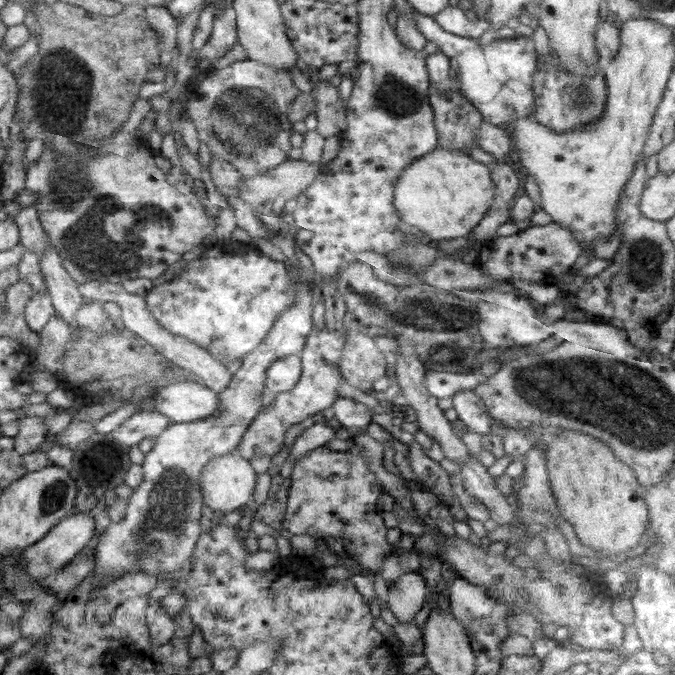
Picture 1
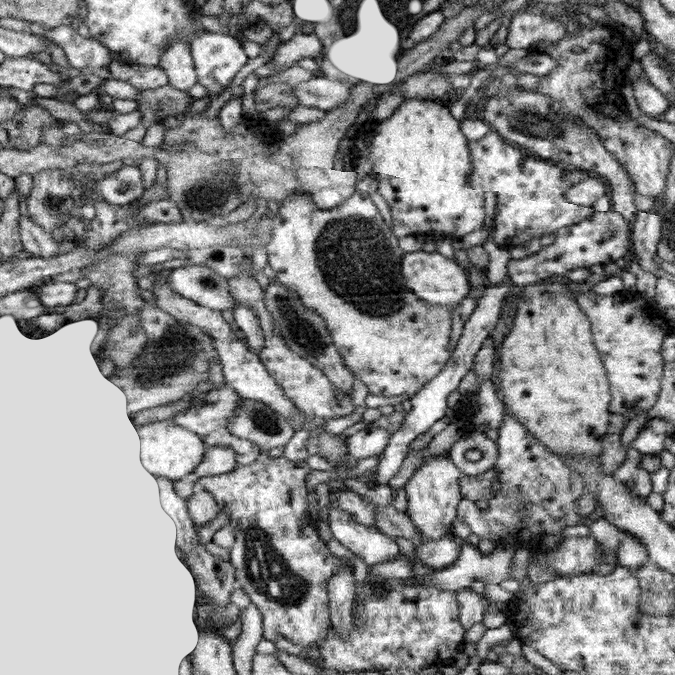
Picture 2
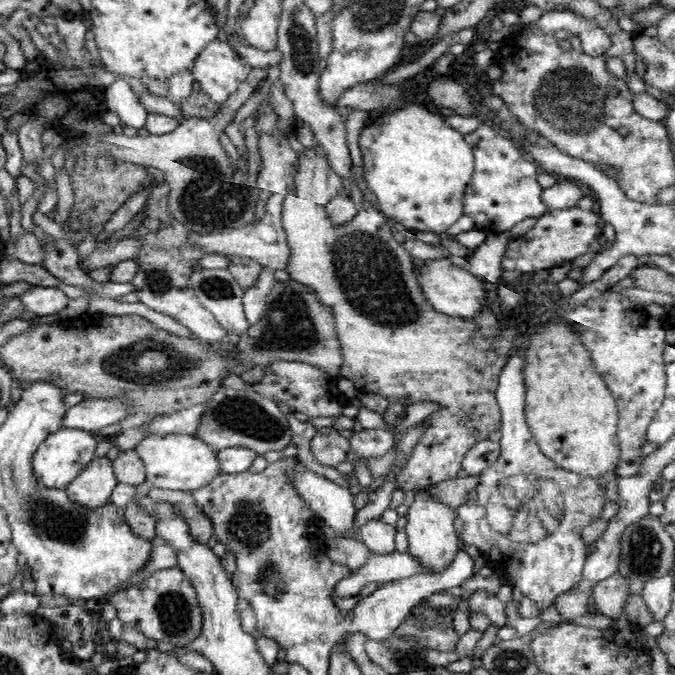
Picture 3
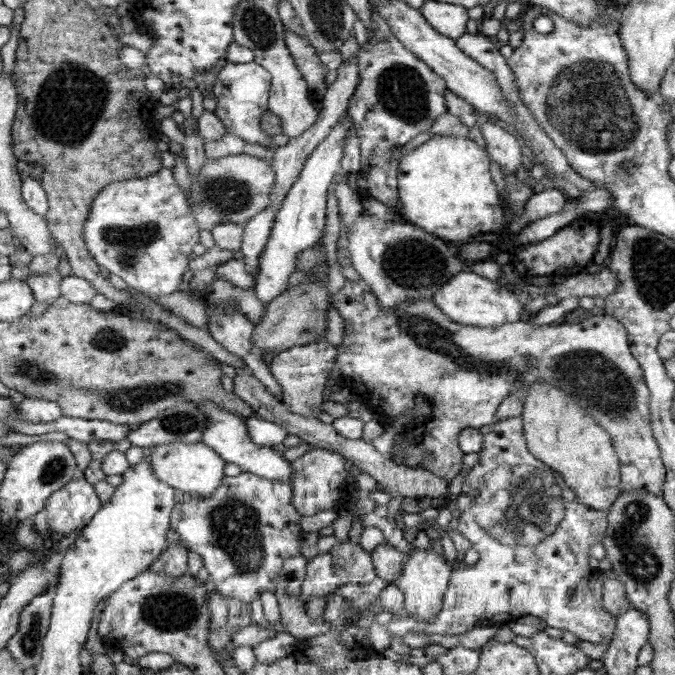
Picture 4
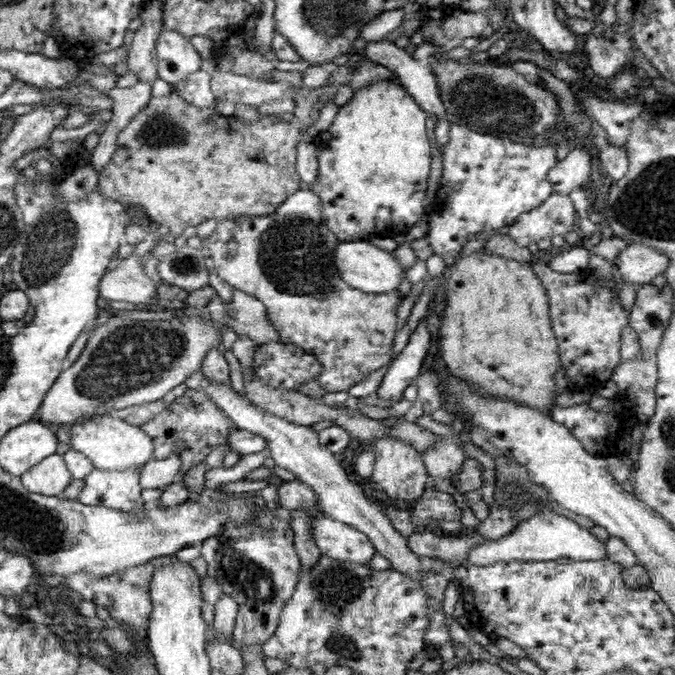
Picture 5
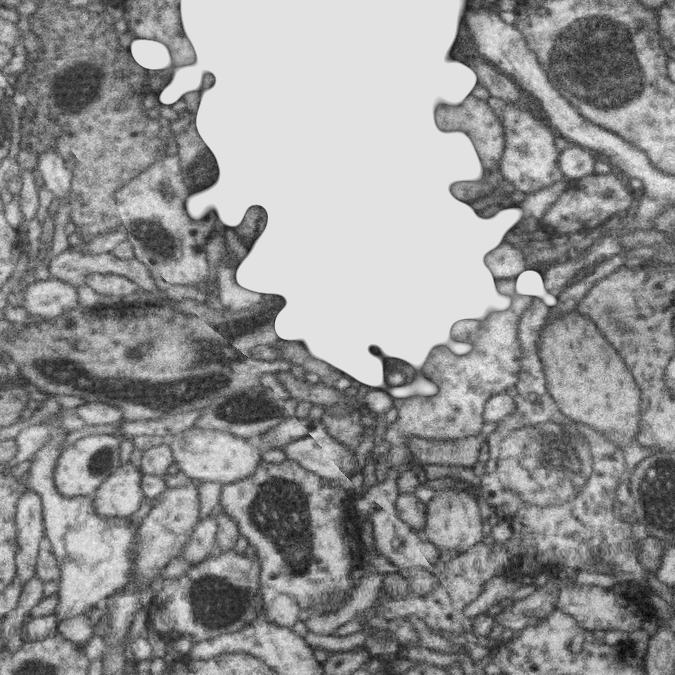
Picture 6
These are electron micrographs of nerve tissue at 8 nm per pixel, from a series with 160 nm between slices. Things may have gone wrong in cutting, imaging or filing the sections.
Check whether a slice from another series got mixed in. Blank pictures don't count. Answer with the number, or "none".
none

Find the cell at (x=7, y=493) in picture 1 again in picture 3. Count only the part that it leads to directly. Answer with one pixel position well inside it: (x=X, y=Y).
(x=64, y=455)

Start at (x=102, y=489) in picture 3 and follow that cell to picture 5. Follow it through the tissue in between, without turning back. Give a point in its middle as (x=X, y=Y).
(x=50, y=478)

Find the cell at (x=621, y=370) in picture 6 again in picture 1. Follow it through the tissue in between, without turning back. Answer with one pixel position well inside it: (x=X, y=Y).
(x=600, y=496)

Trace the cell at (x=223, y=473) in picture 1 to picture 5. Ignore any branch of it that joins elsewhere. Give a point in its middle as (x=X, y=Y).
(x=110, y=443)

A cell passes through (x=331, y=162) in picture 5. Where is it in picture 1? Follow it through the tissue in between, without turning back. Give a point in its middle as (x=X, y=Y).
(x=446, y=193)

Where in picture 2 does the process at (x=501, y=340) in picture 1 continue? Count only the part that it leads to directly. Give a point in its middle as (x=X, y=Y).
(x=442, y=282)

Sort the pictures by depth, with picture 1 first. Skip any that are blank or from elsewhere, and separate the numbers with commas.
1, 4, 6, 3, 2, 5

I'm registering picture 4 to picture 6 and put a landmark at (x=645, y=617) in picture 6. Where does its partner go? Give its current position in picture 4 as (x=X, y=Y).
(x=606, y=663)

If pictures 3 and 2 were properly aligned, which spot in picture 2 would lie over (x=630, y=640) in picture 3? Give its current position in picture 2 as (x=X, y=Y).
(x=628, y=636)

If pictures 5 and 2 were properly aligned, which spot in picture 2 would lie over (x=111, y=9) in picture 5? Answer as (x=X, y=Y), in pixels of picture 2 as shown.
(x=151, y=0)

